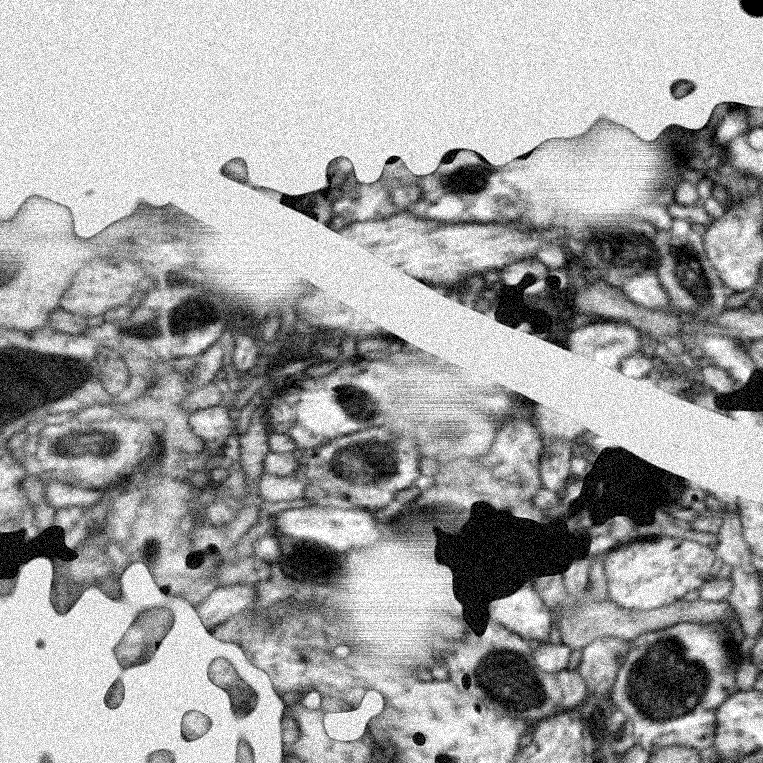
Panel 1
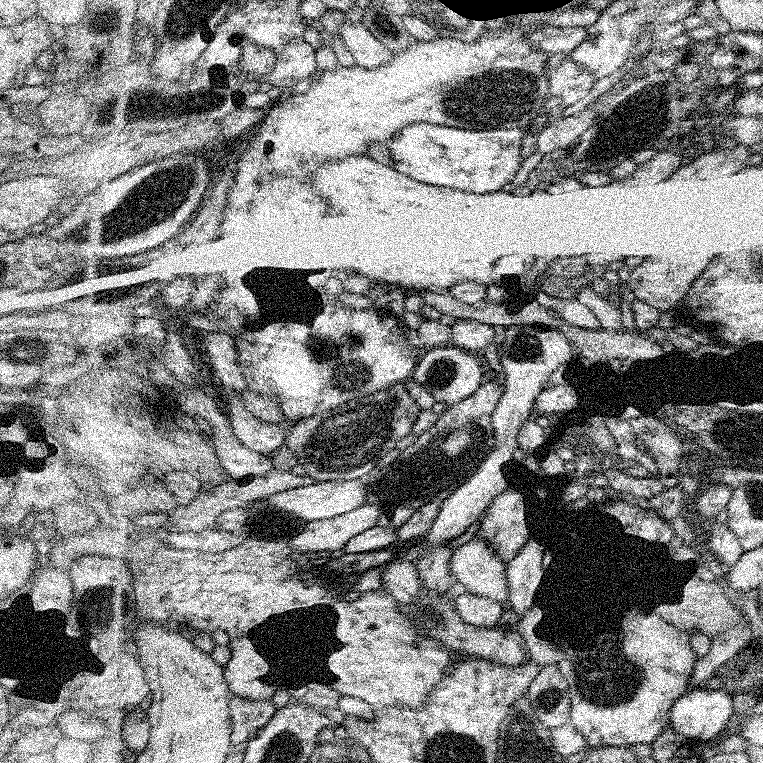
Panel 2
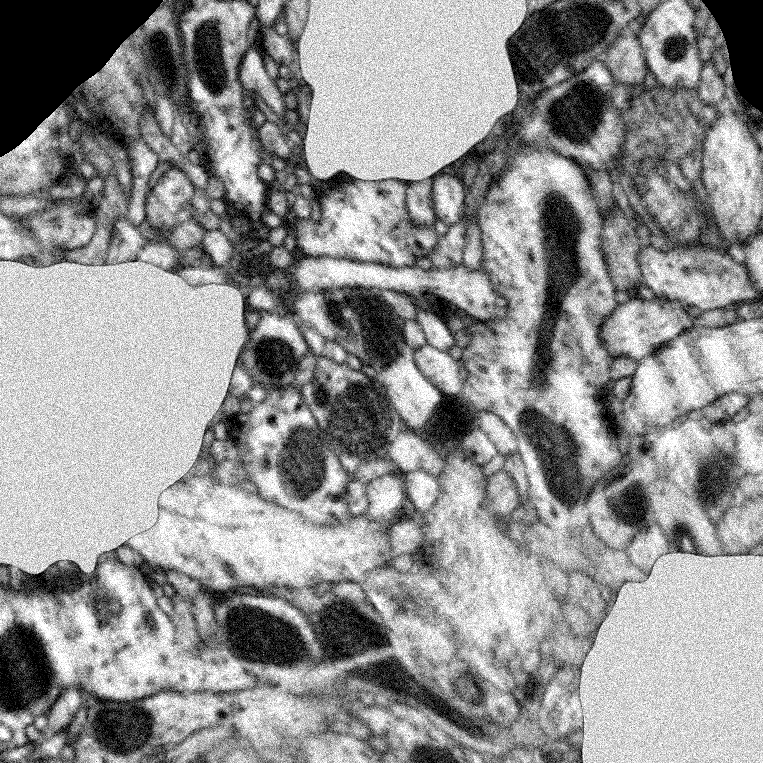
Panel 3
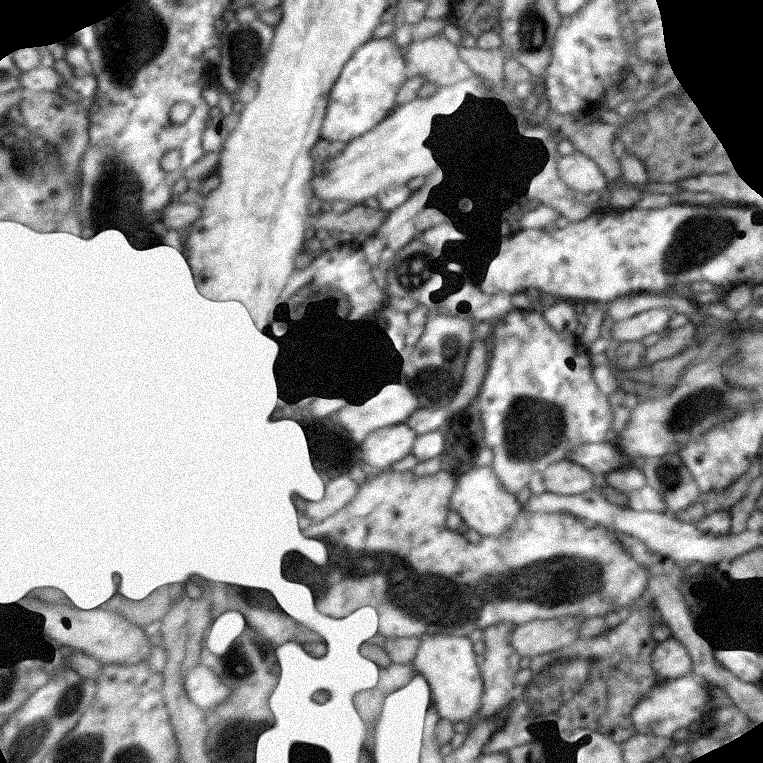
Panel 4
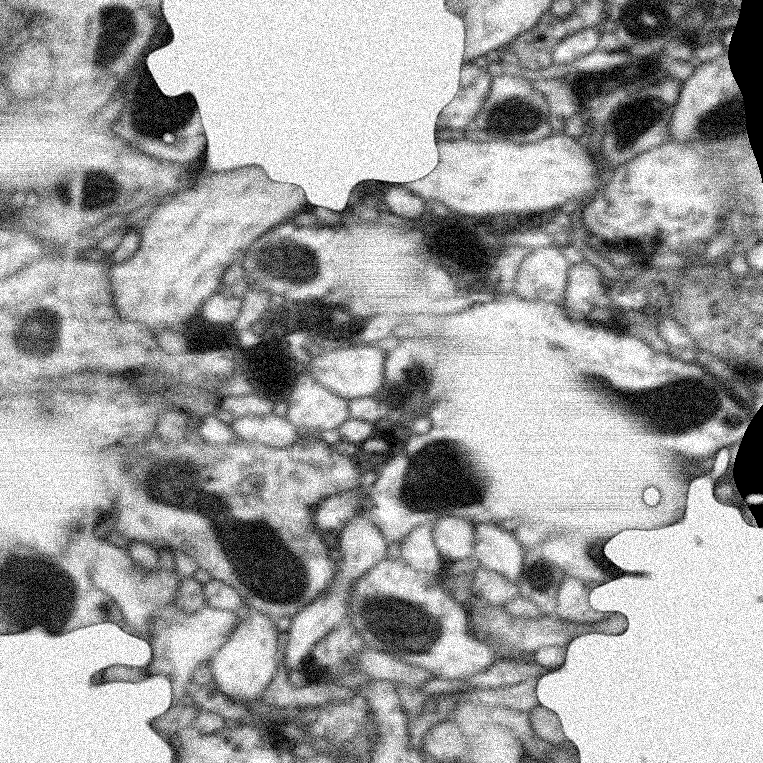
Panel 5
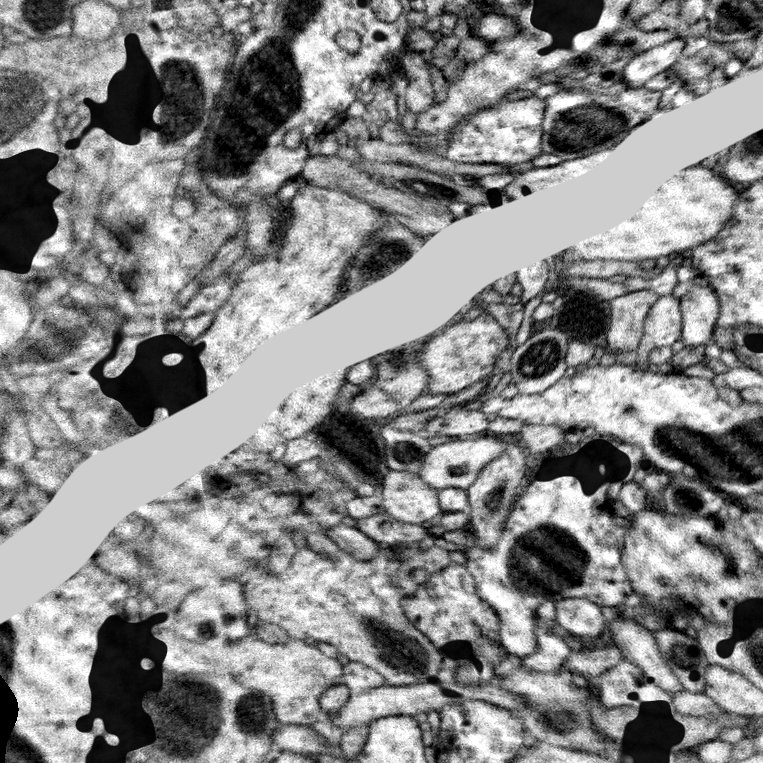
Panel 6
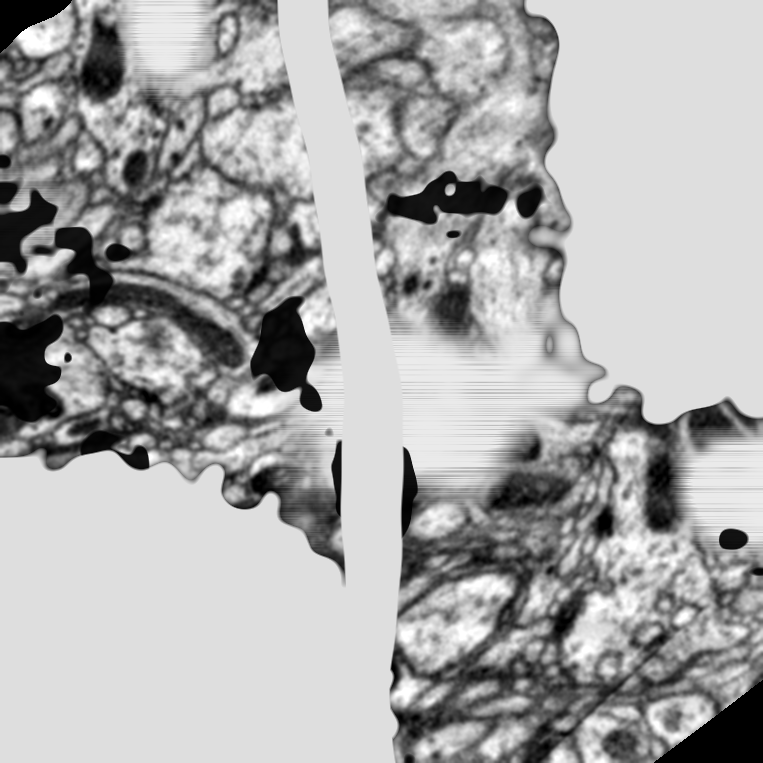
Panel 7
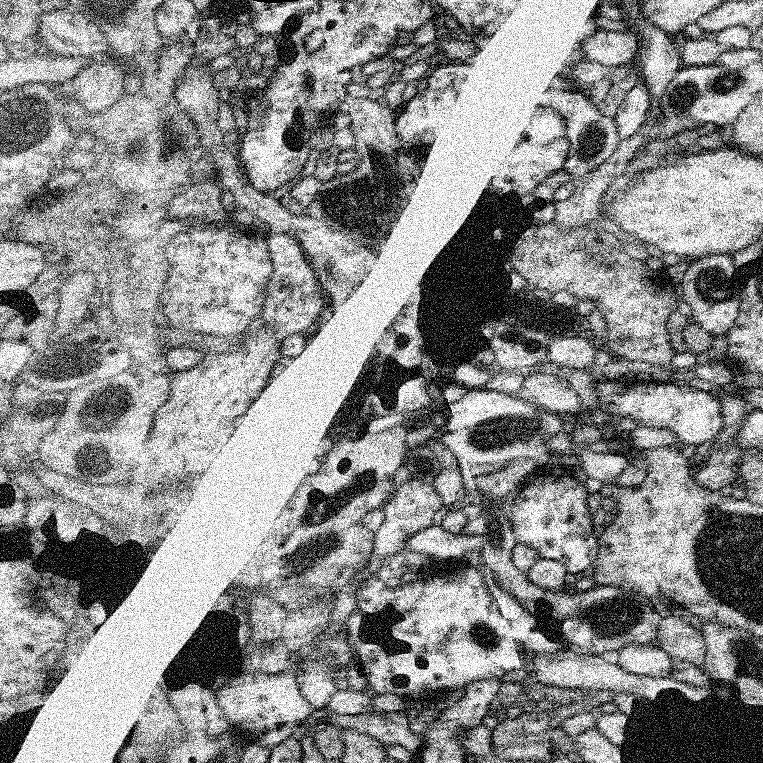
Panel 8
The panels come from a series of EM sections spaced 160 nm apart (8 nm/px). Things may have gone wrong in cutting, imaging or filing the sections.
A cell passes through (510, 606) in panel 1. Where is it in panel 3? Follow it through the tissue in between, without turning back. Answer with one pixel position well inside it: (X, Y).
(420, 207)

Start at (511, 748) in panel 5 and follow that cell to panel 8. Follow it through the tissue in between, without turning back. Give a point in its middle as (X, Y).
(593, 746)

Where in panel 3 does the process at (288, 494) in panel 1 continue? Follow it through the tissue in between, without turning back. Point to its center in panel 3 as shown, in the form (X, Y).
(424, 488)

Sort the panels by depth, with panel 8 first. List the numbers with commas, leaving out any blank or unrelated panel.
8, 7, 6, 5, 4, 3, 2, 1

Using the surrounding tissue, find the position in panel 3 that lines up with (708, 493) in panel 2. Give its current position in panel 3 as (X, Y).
(233, 74)

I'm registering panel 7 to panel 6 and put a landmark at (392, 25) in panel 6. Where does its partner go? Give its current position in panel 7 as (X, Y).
(594, 649)

